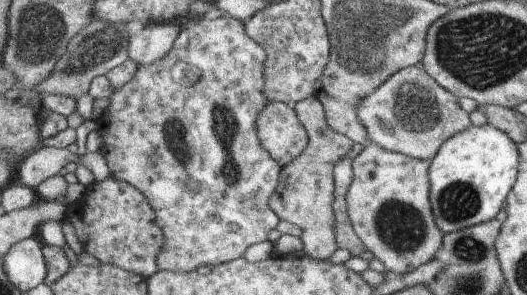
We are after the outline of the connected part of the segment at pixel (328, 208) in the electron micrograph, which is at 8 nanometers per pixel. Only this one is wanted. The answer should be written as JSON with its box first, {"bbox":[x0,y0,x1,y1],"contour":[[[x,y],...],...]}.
{"bbox":[270,95,355,260],"contour":[[[316,95],[295,105],[299,119],[310,136],[308,148],[282,171],[277,193],[270,199],[271,207],[281,220],[302,228],[303,252],[317,260],[328,260],[339,249],[334,230],[335,166],[353,149],[355,143],[347,134],[335,131],[327,121],[324,103]]]}

